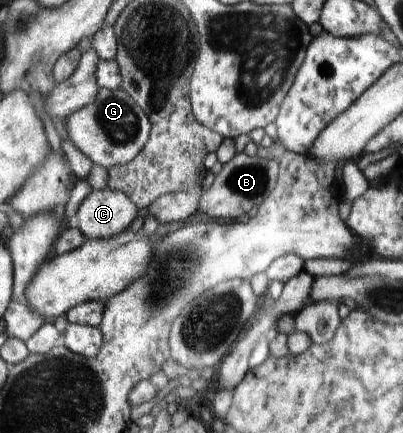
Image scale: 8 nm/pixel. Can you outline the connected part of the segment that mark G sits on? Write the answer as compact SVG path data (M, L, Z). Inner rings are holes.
M99 88L89 105L66 119L68 139L91 159L94 165L109 170L129 163L149 139L151 122L145 111L122 88L115 91Z

